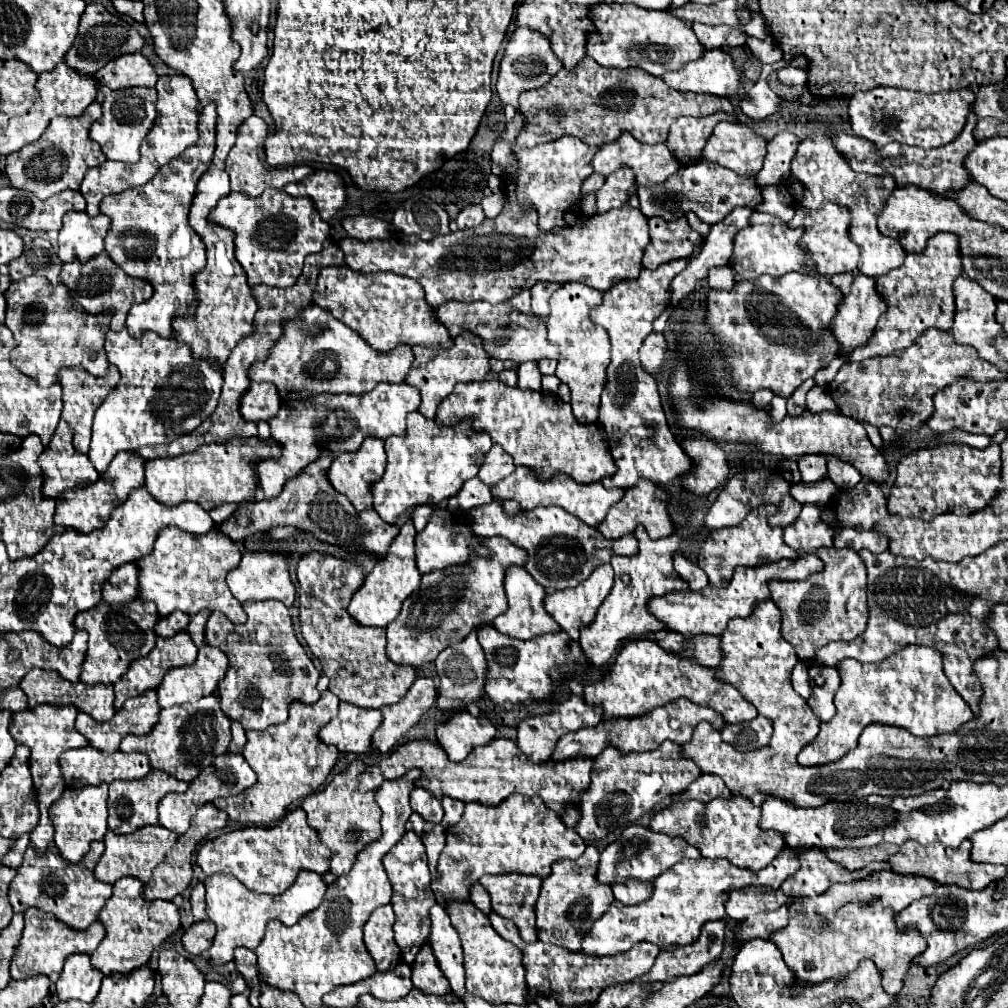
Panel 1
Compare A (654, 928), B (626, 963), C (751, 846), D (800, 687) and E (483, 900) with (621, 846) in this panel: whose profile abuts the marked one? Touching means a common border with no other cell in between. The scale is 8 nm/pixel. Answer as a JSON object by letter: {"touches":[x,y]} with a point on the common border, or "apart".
{"A":{"touches":[676,863]},"B":"apart","C":{"touches":[677,836]},"D":"apart","E":"apart"}

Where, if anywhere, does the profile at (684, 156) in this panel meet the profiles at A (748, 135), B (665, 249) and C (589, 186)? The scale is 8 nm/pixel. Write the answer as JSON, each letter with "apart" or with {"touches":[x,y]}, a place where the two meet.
{"A":{"touches":[711,133]},"B":"apart","C":"apart"}

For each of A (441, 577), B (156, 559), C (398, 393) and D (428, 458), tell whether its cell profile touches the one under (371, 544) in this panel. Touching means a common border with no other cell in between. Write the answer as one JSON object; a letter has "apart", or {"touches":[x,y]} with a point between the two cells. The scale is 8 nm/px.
{"A":"apart","B":{"touches":[226,534]},"C":{"touches":[303,469]},"D":{"touches":[382,517]}}

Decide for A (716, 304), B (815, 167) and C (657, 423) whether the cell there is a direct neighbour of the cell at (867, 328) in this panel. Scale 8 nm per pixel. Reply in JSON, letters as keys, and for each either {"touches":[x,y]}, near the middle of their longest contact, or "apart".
{"A":{"touches":[835,314]},"B":{"touches":[867,275]},"C":"apart"}

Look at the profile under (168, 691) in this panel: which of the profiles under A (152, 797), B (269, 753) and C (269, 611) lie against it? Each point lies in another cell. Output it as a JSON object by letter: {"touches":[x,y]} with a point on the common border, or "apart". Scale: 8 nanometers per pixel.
{"A":"apart","B":"apart","C":{"touches":[226,657]}}

